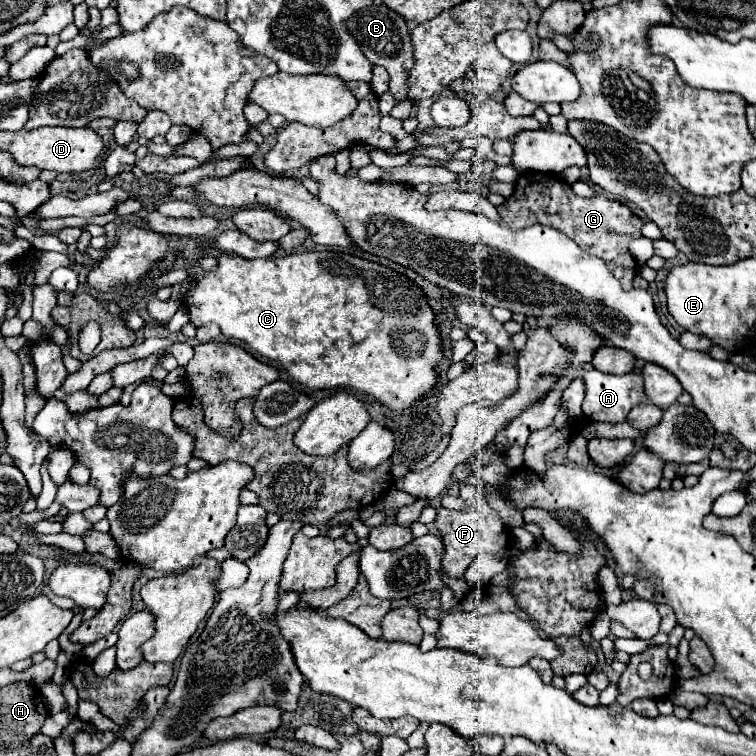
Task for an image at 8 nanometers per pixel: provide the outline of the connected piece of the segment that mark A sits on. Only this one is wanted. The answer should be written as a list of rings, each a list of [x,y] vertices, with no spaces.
[[[588,370],[588,372],[582,372],[582,380],[584,380],[584,390],[586,390],[582,412],[588,420],[618,424],[626,420],[628,412],[634,406],[648,402],[644,394],[644,380],[642,380],[642,374],[638,372],[628,372],[624,376],[612,376],[612,374],[604,374],[598,370]]]

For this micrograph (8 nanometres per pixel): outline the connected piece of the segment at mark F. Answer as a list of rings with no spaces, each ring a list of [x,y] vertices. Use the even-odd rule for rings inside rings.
[[[470,506],[464,512],[454,512],[446,508],[438,508],[438,514],[434,518],[434,526],[438,528],[442,542],[446,546],[446,554],[442,558],[442,566],[448,572],[448,576],[464,578],[464,572],[470,568],[474,558],[484,552],[498,552],[508,546],[508,528],[498,518],[498,514],[490,508],[476,508]]]

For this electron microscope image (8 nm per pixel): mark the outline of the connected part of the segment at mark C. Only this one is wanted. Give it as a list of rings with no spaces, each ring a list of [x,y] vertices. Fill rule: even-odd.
[[[342,250],[302,252],[302,254],[290,254],[290,256],[274,256],[274,258],[266,258],[266,260],[248,260],[248,258],[242,258],[236,254],[220,254],[216,272],[214,270],[204,272],[204,278],[196,280],[194,288],[190,288],[186,292],[184,304],[186,304],[186,312],[190,316],[190,322],[196,328],[200,328],[202,324],[208,324],[208,322],[216,322],[226,338],[242,340],[252,350],[262,354],[264,358],[276,360],[278,364],[282,364],[288,370],[288,374],[300,386],[304,386],[308,390],[348,388],[348,390],[354,390],[360,394],[374,396],[374,398],[382,400],[382,404],[392,408],[392,410],[404,410],[404,408],[410,408],[416,400],[420,400],[420,396],[424,396],[424,392],[430,392],[436,384],[436,366],[440,364],[440,358],[442,358],[442,342],[440,342],[440,334],[434,326],[434,312],[428,306],[424,292],[414,282],[410,282],[406,276],[396,274],[392,268],[386,268],[382,264],[352,256],[352,254],[342,252]]]

